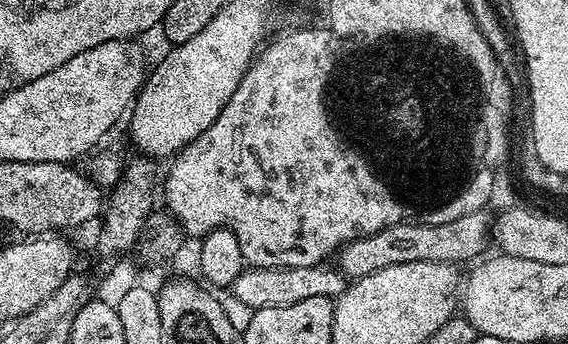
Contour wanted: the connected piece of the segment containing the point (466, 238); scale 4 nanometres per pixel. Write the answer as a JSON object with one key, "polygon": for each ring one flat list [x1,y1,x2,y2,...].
{"polygon":[[480,211,476,214,464,214,464,218,456,218,456,222,403,222,388,226,368,238,345,244,337,253,337,267,351,281,356,281,368,274,376,274,376,270,384,270,384,266,401,266,403,262,440,262,462,266,465,260,477,261,483,255,481,252,485,250,486,240,488,244,488,237,492,232,491,217,486,215,485,211]]}

